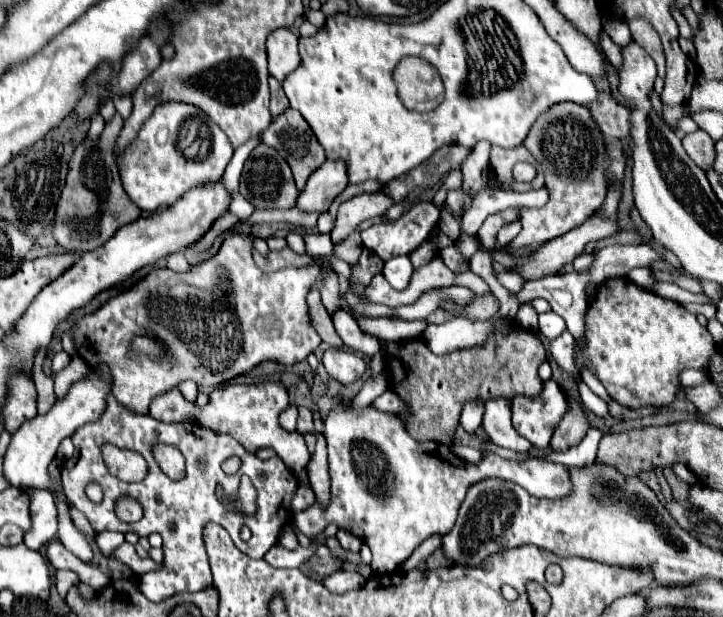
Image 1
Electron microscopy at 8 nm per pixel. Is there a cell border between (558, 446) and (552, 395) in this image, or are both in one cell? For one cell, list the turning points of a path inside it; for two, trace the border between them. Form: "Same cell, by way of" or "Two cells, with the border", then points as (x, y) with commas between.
Two cells, with the border (550, 446), (550, 437), (552, 437), (559, 422), (570, 410), (569, 396)

